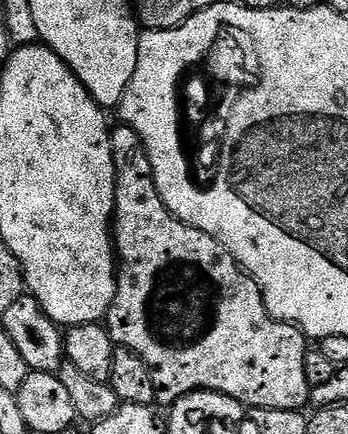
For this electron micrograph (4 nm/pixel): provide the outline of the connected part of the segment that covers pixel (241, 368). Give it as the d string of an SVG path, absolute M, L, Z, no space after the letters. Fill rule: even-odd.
M116 125L111 131L111 155L115 161L115 212L113 215L113 245L117 255L117 277L115 279L115 295L105 319L107 331L111 334L116 346L124 346L133 351L149 368L153 376L156 403L170 408L177 400L194 390L212 390L218 394L237 400L244 408L256 410L297 410L302 411L308 405L313 387L305 380L305 356L309 349L309 339L297 326L289 322L278 322L265 308L263 293L259 285L247 275L247 271L236 262L235 257L223 247L216 238L185 224L169 212L169 208L161 200L157 192L157 184L153 176L153 164L147 155L145 144L131 126Z

